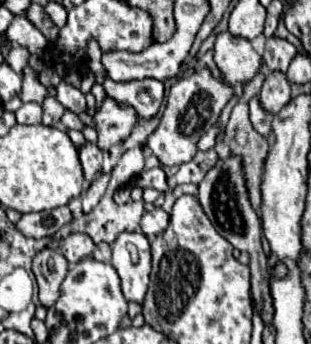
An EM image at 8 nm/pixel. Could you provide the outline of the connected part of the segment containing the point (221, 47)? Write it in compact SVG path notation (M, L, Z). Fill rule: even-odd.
M229 31L216 36L214 60L223 73L223 79L235 87L247 83L261 67L261 55L251 47L247 39L235 37Z

